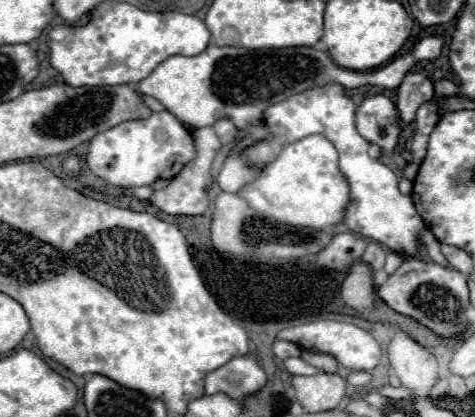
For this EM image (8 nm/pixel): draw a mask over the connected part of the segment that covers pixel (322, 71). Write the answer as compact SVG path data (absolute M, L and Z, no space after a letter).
M431 35L421 39L413 49L391 61L387 67L373 73L357 73L337 67L325 51L315 47L291 47L291 49L259 49L249 51L241 47L217 47L209 45L203 53L195 57L173 55L153 69L153 73L141 79L135 87L139 95L151 95L163 103L163 107L179 117L187 129L197 129L213 125L217 119L229 119L235 127L259 125L263 111L289 97L291 93L301 93L311 87L325 83L341 83L345 89L355 89L361 85L379 85L383 89L397 89L405 73L417 61L435 61L443 51L443 39Z

